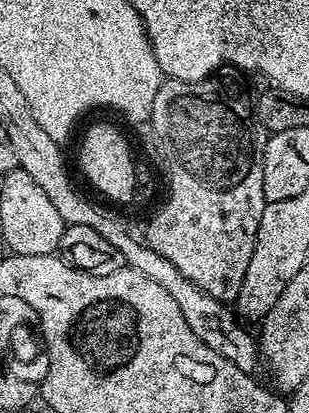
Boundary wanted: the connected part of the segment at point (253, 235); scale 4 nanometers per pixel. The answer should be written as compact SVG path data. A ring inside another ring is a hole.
M165 78L160 84L158 93L154 97L154 105L150 116L150 128L156 134L158 142L164 146L164 155L168 158L168 200L160 207L160 212L153 217L149 223L146 223L146 234L148 243L182 277L186 277L198 289L202 289L210 297L214 297L220 303L225 305L235 304L238 293L242 289L242 280L246 277L246 268L250 266L250 257L254 257L254 241L258 237L258 225L262 221L264 212L264 194L262 193L262 150L261 136L256 136L258 132L258 120L254 114L254 107L251 102L247 103L244 99L235 99L224 87L219 87L213 81L203 83L191 83L190 81L178 81L177 79Z

